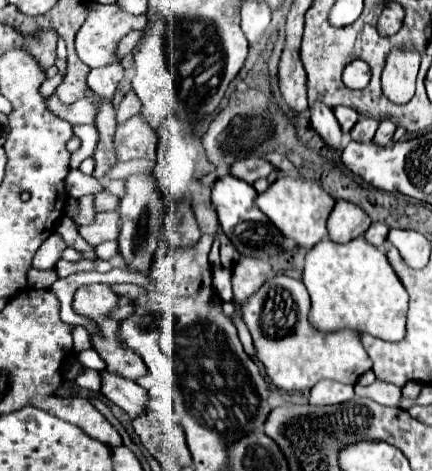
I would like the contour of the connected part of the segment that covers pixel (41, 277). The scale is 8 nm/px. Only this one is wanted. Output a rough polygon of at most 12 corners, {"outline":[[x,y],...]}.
{"outline":[[57,268],[27,270],[31,288],[51,288]]}

